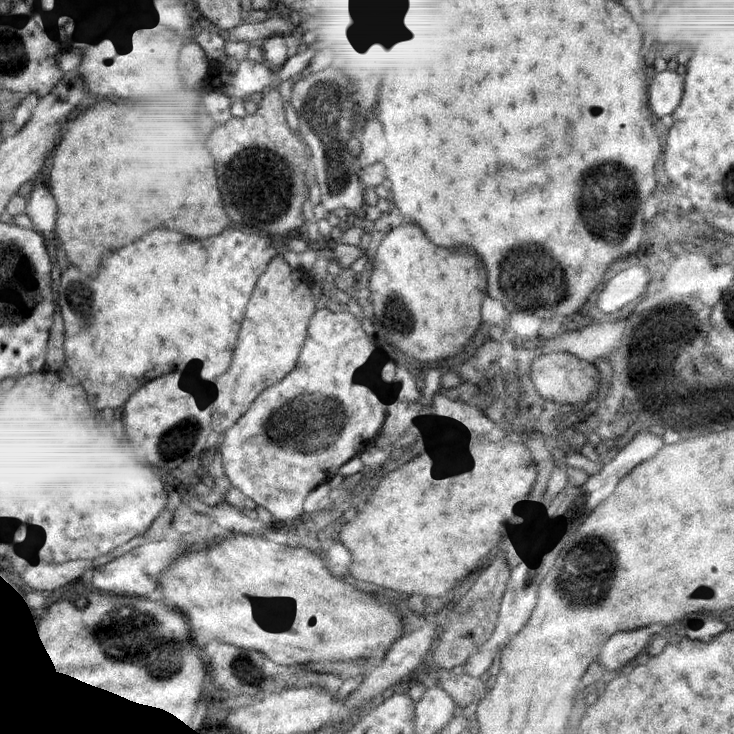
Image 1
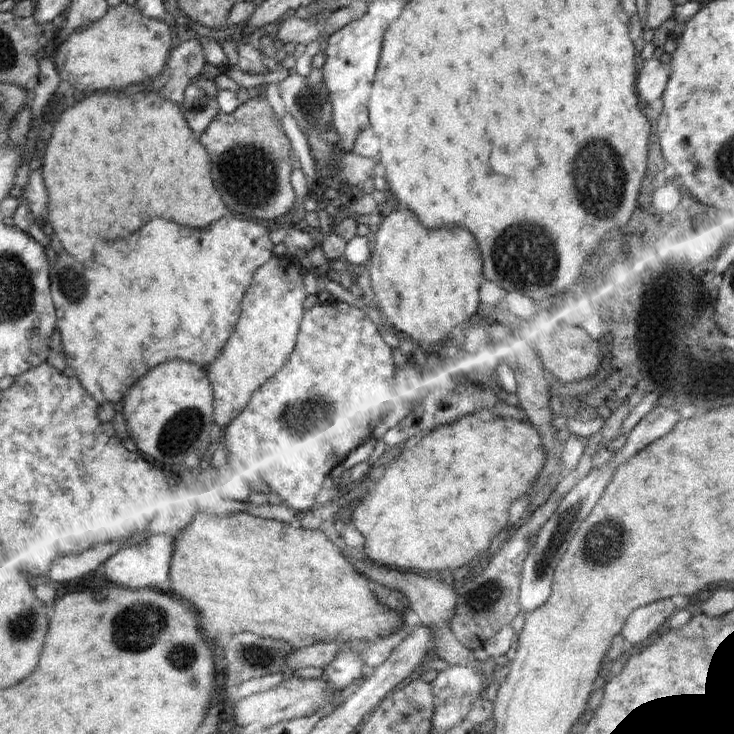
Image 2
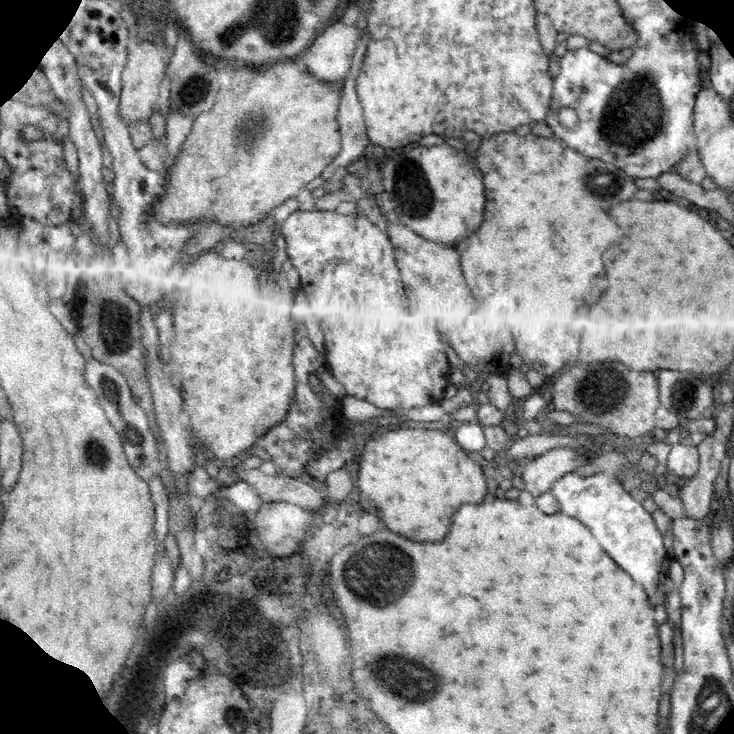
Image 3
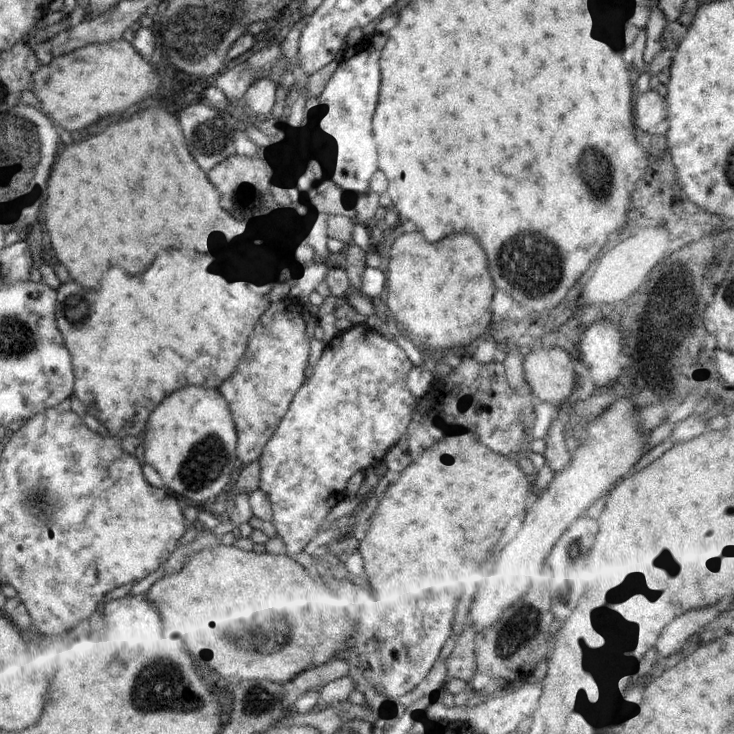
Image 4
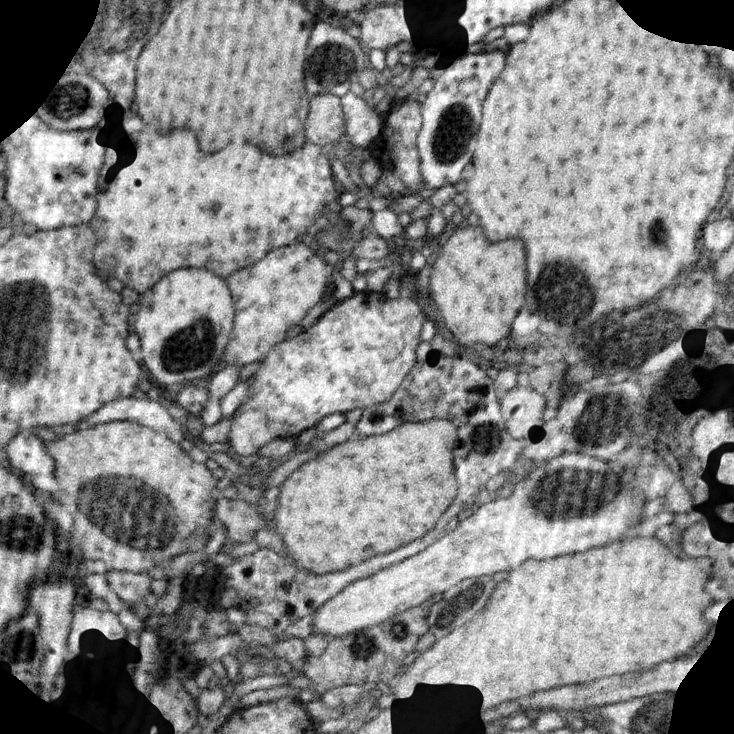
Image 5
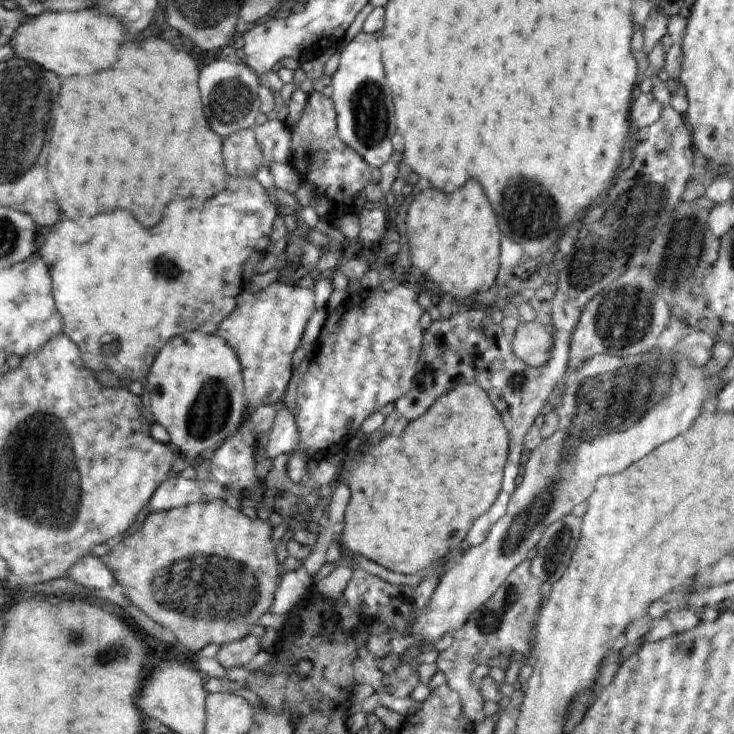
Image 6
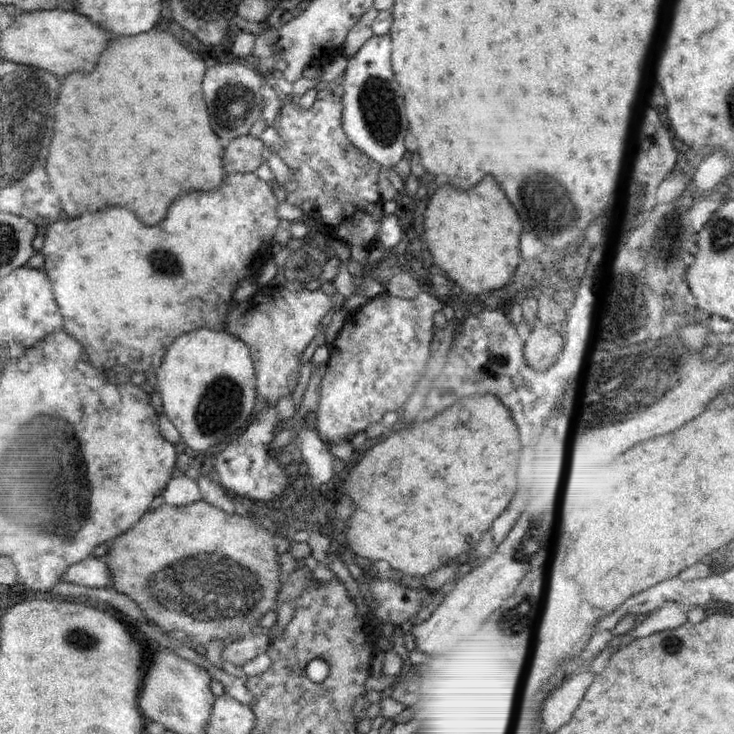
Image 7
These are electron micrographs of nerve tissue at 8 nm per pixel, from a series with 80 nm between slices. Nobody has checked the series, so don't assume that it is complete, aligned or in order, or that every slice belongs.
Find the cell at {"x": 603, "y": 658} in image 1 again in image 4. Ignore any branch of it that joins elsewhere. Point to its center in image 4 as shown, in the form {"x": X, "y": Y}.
{"x": 677, "y": 634}

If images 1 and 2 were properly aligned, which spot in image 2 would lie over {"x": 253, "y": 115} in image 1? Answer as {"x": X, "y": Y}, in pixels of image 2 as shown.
{"x": 243, "y": 107}

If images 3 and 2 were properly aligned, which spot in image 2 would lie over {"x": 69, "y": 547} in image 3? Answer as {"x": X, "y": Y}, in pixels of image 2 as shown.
{"x": 696, "y": 511}

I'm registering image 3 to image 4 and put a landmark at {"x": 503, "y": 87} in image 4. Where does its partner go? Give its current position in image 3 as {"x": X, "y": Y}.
{"x": 542, "y": 663}

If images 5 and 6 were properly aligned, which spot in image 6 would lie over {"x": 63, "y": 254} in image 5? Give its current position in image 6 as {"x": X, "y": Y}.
{"x": 54, "y": 377}

